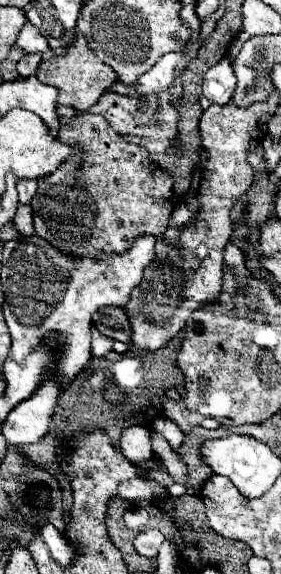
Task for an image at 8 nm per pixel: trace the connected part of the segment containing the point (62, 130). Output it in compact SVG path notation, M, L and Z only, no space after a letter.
M75 114L75 116L61 116L61 126L57 132L57 140L65 142L69 146L77 146L81 150L81 158L69 158L69 162L63 162L57 172L49 174L49 178L41 178L39 190L31 200L33 208L33 222L35 232L49 240L53 246L63 250L65 254L121 254L125 252L137 236L151 234L159 236L165 234L167 222L171 218L173 206L177 202L177 196L173 192L173 178L167 170L159 168L147 150L123 140L121 134L117 134L105 116L101 114Z

